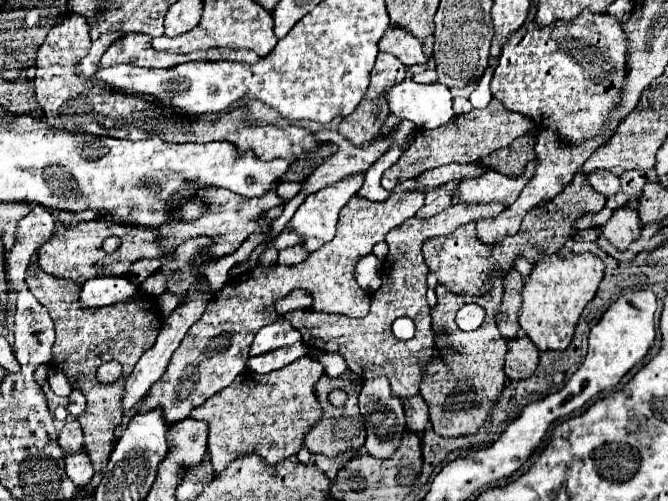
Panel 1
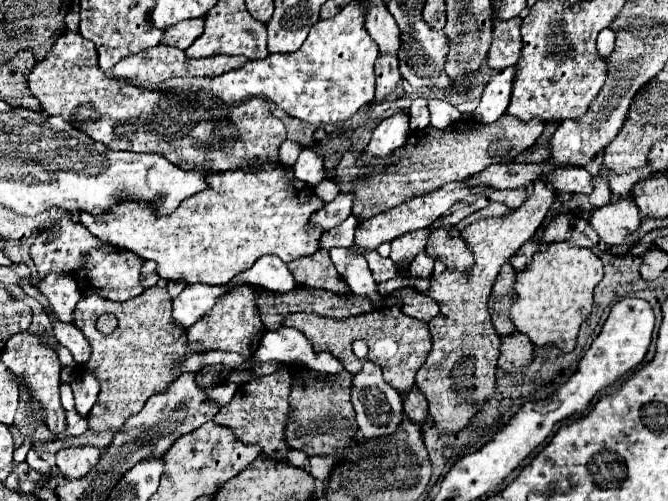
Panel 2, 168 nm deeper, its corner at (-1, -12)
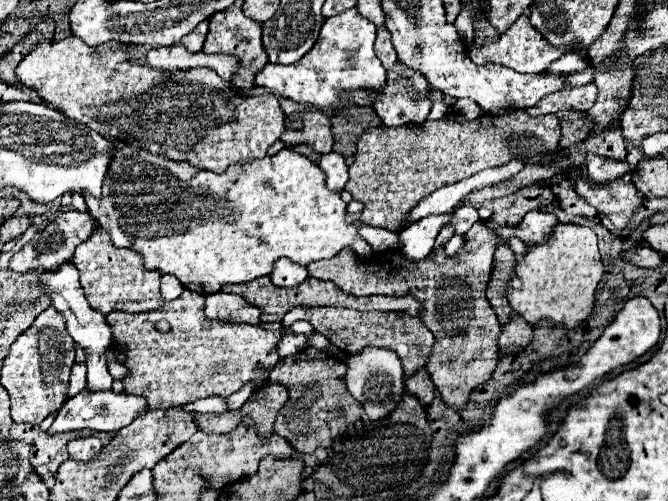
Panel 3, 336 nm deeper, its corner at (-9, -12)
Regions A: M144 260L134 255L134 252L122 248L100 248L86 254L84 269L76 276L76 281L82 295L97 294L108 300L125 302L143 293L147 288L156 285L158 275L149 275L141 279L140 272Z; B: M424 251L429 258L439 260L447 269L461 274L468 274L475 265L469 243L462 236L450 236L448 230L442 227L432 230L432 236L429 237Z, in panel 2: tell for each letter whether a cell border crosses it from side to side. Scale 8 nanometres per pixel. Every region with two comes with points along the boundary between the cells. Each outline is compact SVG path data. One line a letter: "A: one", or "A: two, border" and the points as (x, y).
A: one
B: one

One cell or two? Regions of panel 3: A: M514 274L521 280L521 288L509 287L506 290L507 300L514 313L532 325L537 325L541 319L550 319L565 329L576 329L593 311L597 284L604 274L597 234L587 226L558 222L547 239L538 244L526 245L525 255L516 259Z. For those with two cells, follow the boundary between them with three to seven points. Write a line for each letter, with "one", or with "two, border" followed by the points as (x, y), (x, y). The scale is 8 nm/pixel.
A: one

